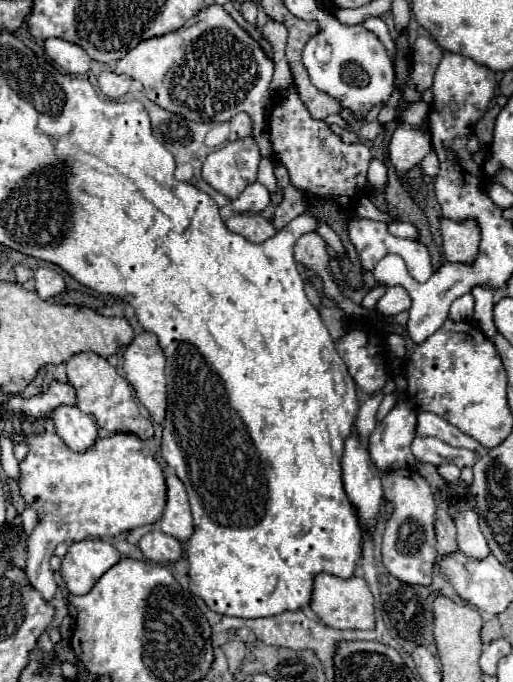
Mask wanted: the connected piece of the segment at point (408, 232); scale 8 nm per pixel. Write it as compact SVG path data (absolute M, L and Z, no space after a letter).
M394 222L394 224L390 224L390 232L394 232L396 236L402 236L402 238L410 238L410 240L418 238L416 228L412 224L406 224L406 222Z

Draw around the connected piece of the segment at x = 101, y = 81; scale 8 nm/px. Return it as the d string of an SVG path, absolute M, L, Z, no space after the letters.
M104 70L98 76L98 86L100 86L102 94L108 96L110 100L118 100L118 98L126 96L130 90L130 84L132 84L130 76L124 76L124 74L120 76L120 74L114 74L110 70Z

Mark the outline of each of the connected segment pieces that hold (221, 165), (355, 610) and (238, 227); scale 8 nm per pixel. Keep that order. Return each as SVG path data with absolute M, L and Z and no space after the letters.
M252 136L228 142L206 158L202 178L228 200L236 200L248 184L256 182L260 158Z
M320 574L316 576L314 582L314 592L312 592L312 610L316 616L330 628L338 630L372 630L376 626L374 618L374 598L366 586L366 582L358 576L352 580L340 580L336 576Z
M236 214L230 220L226 220L226 228L234 234L242 234L254 244L262 244L276 234L272 222L262 218L260 214Z

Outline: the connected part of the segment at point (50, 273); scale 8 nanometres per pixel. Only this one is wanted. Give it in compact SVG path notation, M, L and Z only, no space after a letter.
M38 268L34 280L36 280L36 294L42 300L48 300L48 298L52 298L56 294L62 294L66 290L64 278L52 268Z

